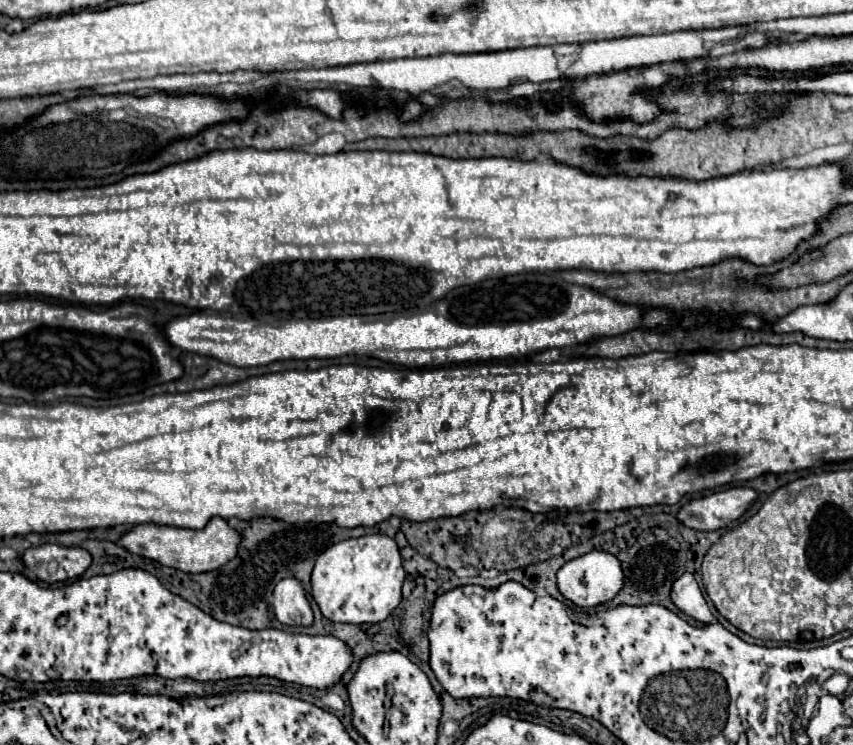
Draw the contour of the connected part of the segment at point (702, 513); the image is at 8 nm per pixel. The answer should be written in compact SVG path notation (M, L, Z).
M729 487L719 493L689 501L681 507L677 519L697 531L715 531L737 521L751 503L757 501L757 491L749 487Z

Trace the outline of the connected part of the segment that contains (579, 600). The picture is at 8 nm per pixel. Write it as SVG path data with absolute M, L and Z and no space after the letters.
M591 551L587 555L581 555L577 559L567 561L559 573L559 591L565 599L575 603L577 607L595 607L601 603L611 601L621 589L623 589L623 569L617 557L605 551Z

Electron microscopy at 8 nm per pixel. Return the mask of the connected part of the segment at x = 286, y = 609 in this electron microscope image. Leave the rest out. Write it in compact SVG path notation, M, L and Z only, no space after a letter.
M285 579L279 581L273 591L273 609L275 617L283 625L311 625L313 611L305 597L305 591L299 581Z

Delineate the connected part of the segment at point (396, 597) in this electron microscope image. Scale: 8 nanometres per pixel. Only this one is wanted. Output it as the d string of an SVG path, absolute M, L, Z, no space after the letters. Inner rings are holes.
M381 533L345 539L323 551L311 573L311 595L323 617L339 623L379 623L401 601L405 571L397 543Z

